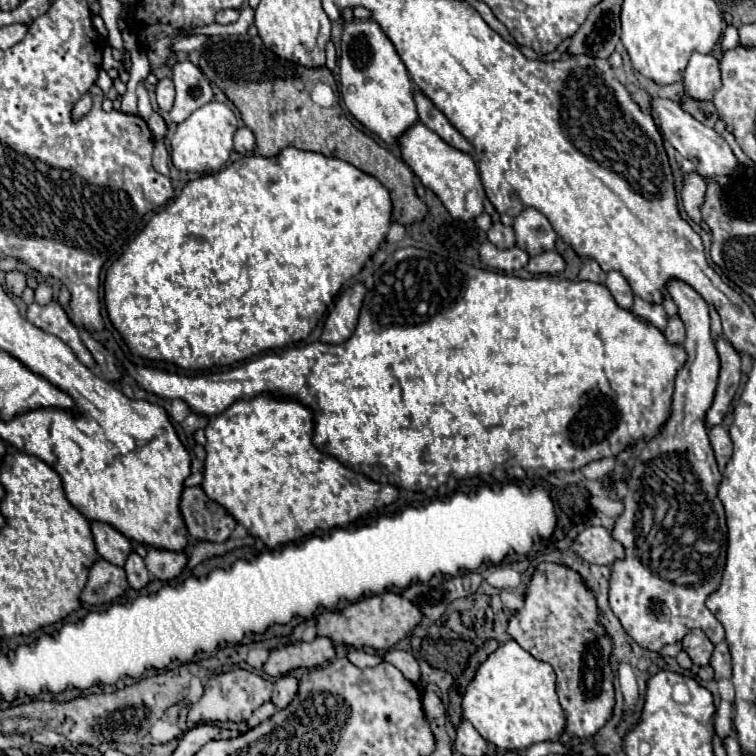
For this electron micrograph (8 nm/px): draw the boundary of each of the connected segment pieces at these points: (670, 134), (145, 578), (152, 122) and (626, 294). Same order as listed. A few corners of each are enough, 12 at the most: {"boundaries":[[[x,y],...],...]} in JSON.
{"boundaries":[[[653,99],[665,139],[703,177],[737,167],[727,141],[679,103]],[[129,553],[123,569],[129,585],[139,591],[149,583],[143,559]],[[159,113],[147,119],[157,141],[165,141],[167,123]],[[609,271],[605,287],[615,303],[631,309],[633,291],[619,271]]]}

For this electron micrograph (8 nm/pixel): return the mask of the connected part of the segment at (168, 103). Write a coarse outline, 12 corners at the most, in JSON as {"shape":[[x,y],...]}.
{"shape":[[169,77],[157,83],[159,109],[171,111],[175,87]]}

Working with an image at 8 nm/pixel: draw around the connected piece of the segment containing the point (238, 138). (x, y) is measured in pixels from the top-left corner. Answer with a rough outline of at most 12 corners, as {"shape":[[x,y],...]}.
{"shape":[[251,129],[235,131],[235,151],[249,155],[255,149]]}

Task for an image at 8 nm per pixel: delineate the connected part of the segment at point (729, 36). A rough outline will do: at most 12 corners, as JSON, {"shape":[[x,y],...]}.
{"shape":[[729,23],[721,47],[723,51],[739,45],[739,33]]}

